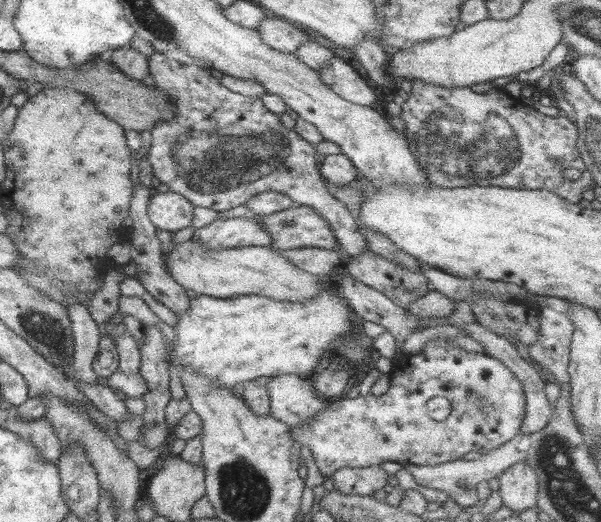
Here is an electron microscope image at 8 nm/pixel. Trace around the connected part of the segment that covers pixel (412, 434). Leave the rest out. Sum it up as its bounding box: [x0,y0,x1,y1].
[290,336,525,477]

